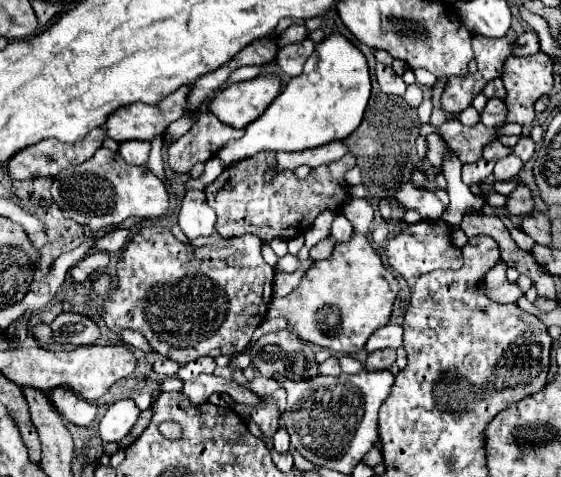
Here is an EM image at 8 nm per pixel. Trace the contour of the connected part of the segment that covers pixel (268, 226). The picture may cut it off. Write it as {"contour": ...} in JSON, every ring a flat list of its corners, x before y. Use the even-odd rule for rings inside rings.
{"contour":[[258,153,250,159,226,167,224,173,204,189,208,205,218,215,216,231,222,237,254,233,266,243,270,243,274,237,290,239,302,235,324,209,342,207,348,199,348,183,344,181,344,173,354,167,354,155,350,153,332,165,312,169,310,175,302,181,292,171,278,171,274,173,272,181,266,181,264,173,274,165,274,153]]}

